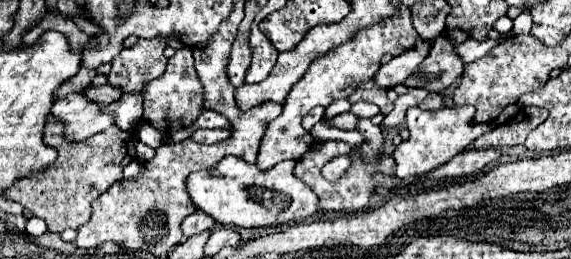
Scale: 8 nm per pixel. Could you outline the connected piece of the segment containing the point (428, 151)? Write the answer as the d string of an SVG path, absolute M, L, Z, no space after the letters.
M410 107L406 111L406 125L410 131L410 139L402 141L394 149L396 159L396 177L408 179L408 177L422 177L424 173L434 171L436 167L448 163L454 155L466 151L470 143L474 143L480 135L492 131L496 127L494 123L474 123L474 107L442 107L438 111L420 111L418 107Z

